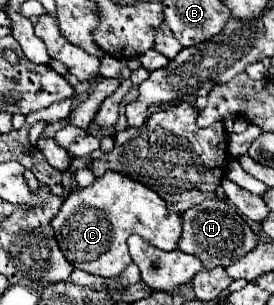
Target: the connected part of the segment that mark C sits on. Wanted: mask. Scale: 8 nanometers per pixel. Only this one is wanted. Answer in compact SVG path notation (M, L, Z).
M106 172L92 186L72 190L60 212L52 218L52 226L66 260L94 276L118 276L126 270L132 262L126 240L132 234L142 236L160 250L176 250L182 236L182 218L170 214L156 192L118 172Z

